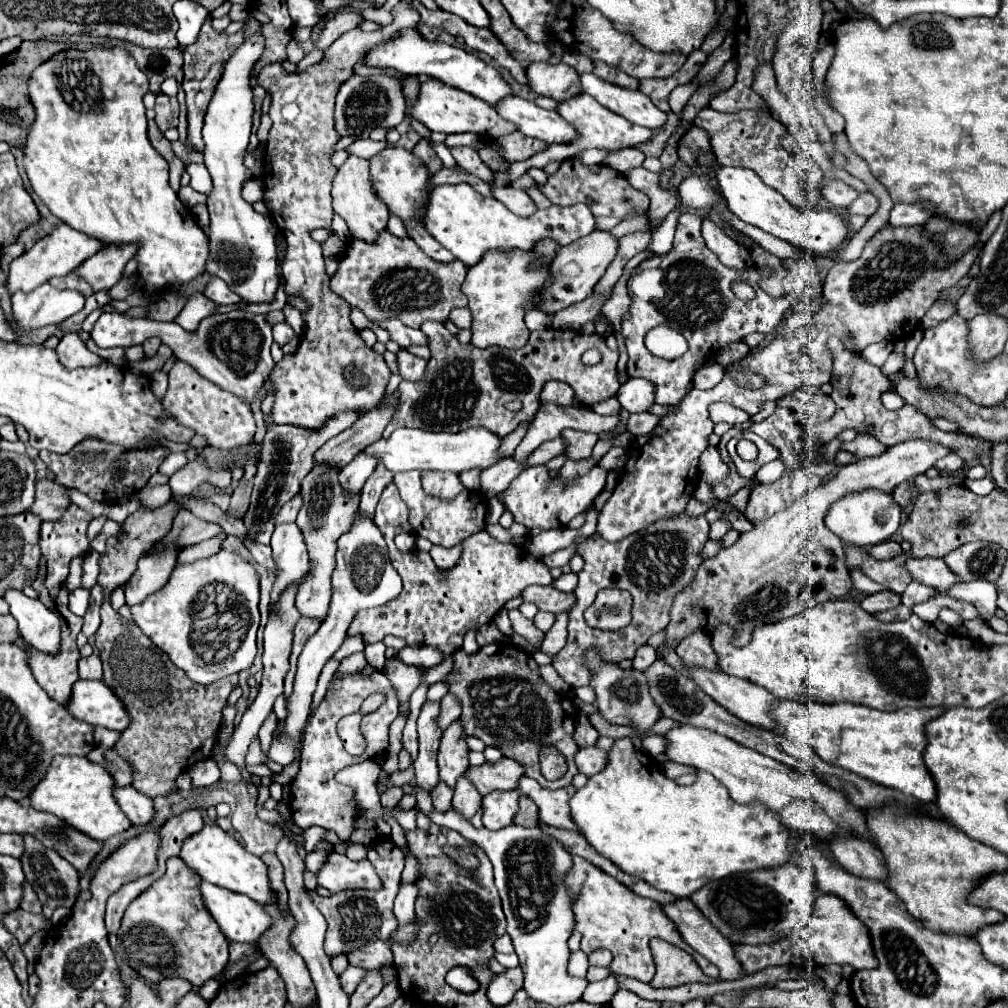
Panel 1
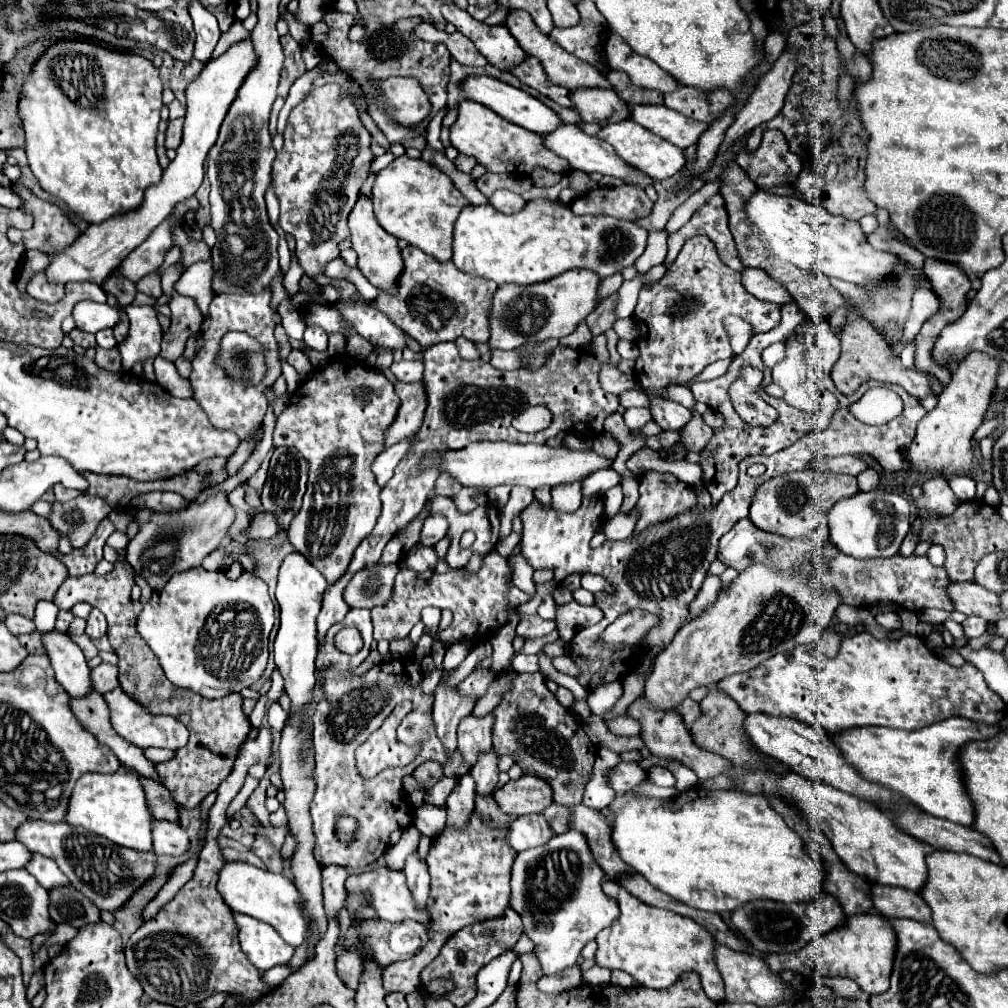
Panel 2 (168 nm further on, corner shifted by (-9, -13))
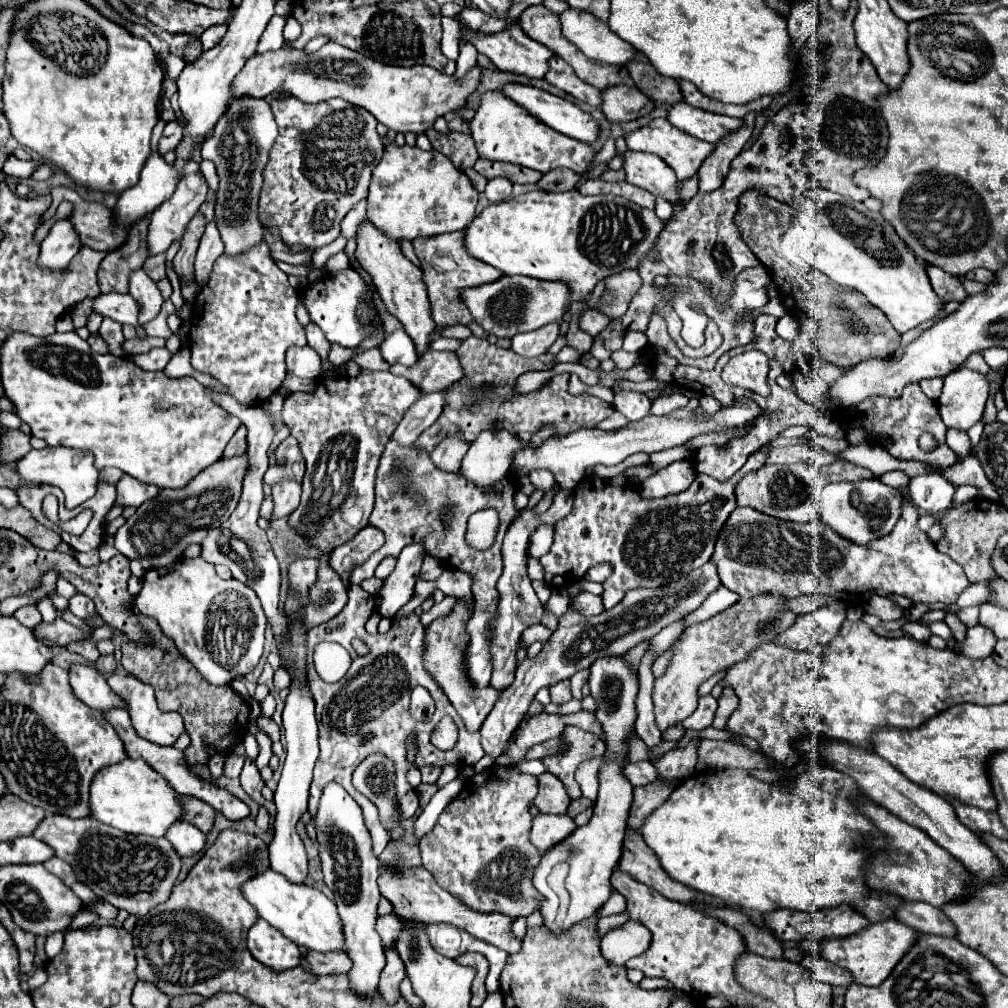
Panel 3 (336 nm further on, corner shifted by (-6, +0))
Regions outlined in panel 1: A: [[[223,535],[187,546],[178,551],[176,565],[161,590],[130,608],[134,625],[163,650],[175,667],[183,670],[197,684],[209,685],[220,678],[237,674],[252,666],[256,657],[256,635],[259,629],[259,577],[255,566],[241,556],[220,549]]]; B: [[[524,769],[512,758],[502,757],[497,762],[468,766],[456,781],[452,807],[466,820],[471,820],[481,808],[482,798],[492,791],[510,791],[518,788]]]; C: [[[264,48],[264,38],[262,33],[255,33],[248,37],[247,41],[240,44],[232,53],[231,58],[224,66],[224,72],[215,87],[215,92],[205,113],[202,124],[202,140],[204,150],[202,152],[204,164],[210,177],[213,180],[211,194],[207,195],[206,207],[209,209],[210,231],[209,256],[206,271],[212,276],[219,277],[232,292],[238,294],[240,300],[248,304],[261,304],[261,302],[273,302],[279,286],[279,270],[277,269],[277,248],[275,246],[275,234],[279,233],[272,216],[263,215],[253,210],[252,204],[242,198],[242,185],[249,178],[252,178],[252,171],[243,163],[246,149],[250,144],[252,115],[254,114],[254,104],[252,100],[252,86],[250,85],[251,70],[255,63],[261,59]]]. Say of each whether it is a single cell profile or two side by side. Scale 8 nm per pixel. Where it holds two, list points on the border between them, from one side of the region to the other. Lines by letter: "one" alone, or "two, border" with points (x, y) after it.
A: two, border (219, 548), (215, 553), (192, 562), (176, 563)
B: two, border (464, 774), (473, 785), (483, 796)
C: one

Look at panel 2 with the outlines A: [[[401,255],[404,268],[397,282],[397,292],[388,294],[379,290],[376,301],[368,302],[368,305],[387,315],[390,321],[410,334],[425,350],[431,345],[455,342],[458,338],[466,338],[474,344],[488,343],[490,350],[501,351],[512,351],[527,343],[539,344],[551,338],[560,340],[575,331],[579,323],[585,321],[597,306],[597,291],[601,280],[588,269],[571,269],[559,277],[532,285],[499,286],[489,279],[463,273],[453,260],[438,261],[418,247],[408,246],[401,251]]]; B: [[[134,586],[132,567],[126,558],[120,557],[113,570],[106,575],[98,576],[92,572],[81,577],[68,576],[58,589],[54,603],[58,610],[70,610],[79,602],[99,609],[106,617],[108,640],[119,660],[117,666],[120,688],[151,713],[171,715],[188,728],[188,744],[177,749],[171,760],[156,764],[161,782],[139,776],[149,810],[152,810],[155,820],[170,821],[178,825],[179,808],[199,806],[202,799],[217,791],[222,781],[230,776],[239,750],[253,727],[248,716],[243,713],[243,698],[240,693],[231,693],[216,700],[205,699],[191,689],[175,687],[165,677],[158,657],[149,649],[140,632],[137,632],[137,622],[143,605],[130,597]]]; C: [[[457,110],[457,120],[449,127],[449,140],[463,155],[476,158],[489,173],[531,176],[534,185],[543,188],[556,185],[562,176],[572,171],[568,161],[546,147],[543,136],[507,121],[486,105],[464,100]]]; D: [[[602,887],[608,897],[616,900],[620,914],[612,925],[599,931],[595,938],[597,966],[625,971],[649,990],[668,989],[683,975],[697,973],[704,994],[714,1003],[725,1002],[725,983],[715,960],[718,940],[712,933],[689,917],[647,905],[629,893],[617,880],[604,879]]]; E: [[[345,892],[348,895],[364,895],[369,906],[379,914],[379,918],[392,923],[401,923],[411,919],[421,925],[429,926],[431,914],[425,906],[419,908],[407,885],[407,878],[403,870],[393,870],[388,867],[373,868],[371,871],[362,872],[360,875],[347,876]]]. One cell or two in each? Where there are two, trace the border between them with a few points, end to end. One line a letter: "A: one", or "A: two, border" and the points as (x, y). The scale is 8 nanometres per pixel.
A: two, border (499, 286), (493, 293), (487, 312), (487, 329), (489, 332), (487, 342)
B: two, border (161, 781), (170, 794), (179, 807)
C: two, border (531, 175), (536, 168), (552, 170), (562, 175)
D: one
E: one

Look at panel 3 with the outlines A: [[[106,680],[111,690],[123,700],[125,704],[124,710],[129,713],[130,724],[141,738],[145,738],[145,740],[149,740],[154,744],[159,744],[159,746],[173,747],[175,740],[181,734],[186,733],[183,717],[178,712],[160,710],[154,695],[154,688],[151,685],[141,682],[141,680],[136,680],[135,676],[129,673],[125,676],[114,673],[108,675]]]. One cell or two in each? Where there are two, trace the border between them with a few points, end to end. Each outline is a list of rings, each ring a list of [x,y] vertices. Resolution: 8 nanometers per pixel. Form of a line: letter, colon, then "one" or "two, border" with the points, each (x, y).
A: one

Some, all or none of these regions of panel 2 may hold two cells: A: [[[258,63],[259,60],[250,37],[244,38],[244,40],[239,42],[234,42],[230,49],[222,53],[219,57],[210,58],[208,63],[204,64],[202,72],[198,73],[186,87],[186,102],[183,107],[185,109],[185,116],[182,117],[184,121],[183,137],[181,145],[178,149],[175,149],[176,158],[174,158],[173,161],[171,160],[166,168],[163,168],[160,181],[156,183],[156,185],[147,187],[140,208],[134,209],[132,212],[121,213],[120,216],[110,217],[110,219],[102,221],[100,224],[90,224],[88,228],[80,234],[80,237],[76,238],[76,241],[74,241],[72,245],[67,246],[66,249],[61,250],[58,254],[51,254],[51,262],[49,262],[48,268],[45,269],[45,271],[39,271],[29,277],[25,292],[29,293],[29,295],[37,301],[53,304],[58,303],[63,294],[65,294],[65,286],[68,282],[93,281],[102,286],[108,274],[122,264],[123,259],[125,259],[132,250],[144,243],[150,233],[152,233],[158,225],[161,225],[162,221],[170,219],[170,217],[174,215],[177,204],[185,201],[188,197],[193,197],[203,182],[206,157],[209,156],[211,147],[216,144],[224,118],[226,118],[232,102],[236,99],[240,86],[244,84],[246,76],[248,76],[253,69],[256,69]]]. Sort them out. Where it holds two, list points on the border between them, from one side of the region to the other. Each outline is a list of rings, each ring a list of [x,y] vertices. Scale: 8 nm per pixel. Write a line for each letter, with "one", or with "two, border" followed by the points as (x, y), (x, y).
A: two, border (45, 271), (44, 275), (51, 282), (63, 283), (65, 285)

